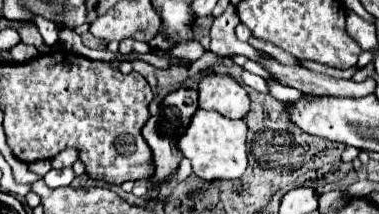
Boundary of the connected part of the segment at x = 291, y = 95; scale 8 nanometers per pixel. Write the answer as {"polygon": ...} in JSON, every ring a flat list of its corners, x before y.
{"polygon":[[266,79,266,85,268,85,268,91,270,91,276,99,280,99,280,101,284,101,284,103,294,103,294,101,298,101,300,97,304,97,304,93,300,93,300,91,296,91,296,89,290,89,290,87,282,87,282,85,276,83,276,81,268,81,268,79]]}

